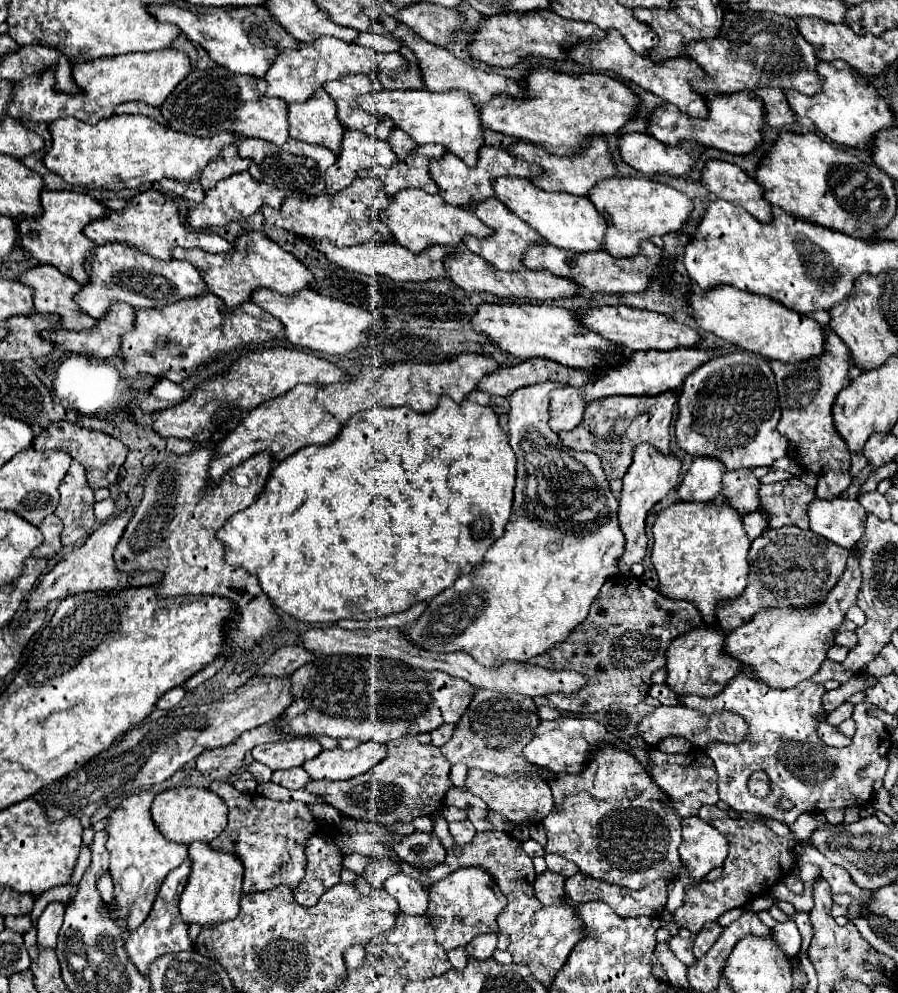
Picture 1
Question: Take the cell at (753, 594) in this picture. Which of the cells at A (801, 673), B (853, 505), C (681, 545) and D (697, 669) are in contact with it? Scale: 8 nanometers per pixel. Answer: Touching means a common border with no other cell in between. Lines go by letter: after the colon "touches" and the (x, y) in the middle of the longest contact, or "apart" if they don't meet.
A: touches (798, 606)
B: touches (829, 540)
C: touches (742, 589)
D: touches (721, 628)

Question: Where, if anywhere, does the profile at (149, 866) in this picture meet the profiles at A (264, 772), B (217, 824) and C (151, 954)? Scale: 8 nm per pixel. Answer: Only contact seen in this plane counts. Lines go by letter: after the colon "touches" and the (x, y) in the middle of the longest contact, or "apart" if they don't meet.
A: apart
B: touches (160, 829)
C: touches (156, 897)

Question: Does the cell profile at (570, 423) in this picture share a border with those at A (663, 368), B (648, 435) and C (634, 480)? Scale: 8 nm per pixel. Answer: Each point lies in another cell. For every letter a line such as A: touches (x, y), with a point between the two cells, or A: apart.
A: touches (582, 396)
B: touches (578, 425)
C: apart

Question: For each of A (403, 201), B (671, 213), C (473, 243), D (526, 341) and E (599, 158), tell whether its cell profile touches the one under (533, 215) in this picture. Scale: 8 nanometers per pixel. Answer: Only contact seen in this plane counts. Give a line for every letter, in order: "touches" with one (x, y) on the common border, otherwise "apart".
A: apart
B: touches (602, 216)
C: touches (521, 219)
D: apart
E: touches (555, 191)

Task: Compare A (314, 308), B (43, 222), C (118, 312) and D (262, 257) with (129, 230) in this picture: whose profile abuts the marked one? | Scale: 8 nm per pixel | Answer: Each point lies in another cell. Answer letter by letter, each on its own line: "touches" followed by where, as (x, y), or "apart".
A: apart
B: touches (90, 222)
C: apart
D: touches (201, 249)

